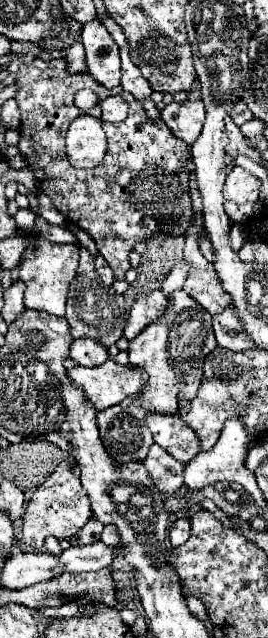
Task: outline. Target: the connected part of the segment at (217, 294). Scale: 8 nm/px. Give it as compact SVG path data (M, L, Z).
M192 159L187 161L187 168L189 170L189 192L191 192L191 198L193 200L195 218L193 218L191 226L187 229L187 238L185 238L183 258L185 258L185 262L189 264L189 274L187 274L187 280L185 280L185 284L183 284L183 290L185 290L197 304L201 304L207 312L211 312L211 314L219 314L219 312L223 312L223 310L231 304L231 296L223 290L221 280L219 280L219 276L217 276L213 264L207 262L205 256L199 252L197 236L201 227L204 225L202 200L197 186L195 186L195 164Z

